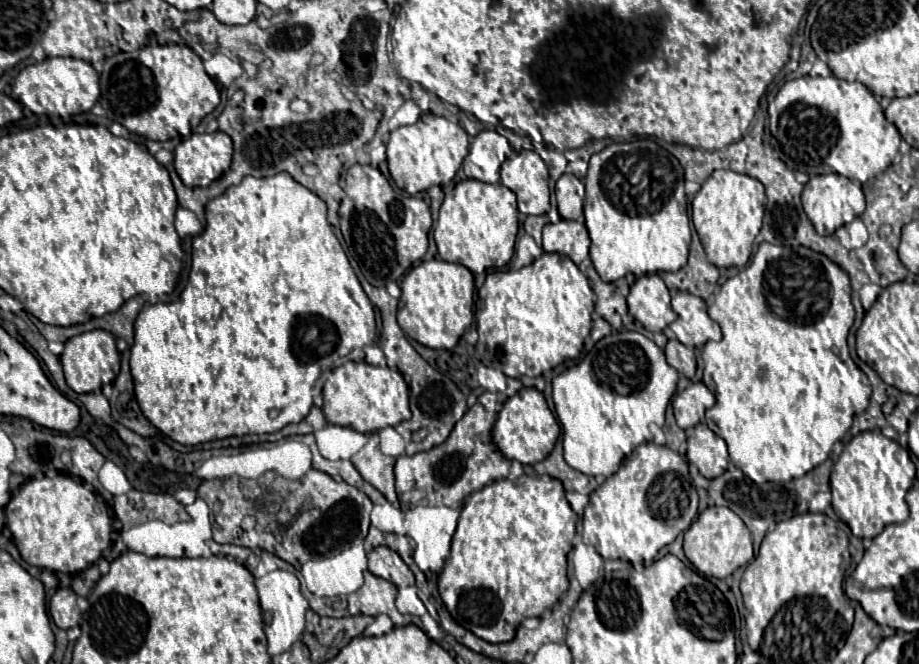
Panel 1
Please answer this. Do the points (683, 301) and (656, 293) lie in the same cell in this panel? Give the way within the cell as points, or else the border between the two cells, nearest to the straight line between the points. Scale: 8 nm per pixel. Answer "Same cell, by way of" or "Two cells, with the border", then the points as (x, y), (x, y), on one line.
Two cells, with the border (669, 326), (677, 319), (677, 313), (674, 310), (672, 310), (671, 307), (671, 290)

